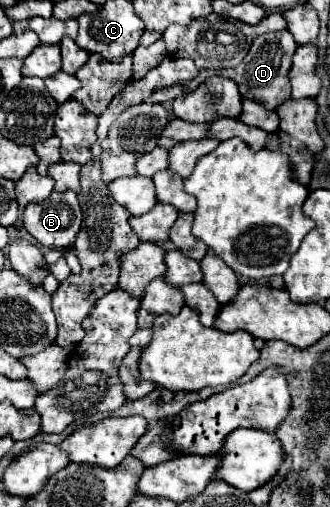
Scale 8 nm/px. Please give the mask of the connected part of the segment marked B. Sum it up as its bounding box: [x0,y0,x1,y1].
[24,192,82,248]

